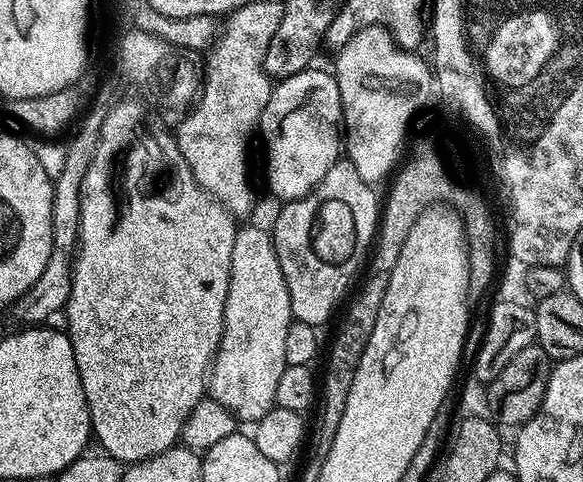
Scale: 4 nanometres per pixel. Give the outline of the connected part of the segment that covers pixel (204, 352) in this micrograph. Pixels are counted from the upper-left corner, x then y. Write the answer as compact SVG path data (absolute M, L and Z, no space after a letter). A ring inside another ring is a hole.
M131 109L120 110L119 114L109 119L108 126L102 126L97 152L94 153L94 159L82 181L80 208L79 246L76 248L75 262L72 264L73 284L69 301L63 310L63 317L69 322L67 334L71 341L71 349L75 353L79 381L83 381L83 393L89 410L91 431L96 442L97 439L101 442L100 450L108 458L115 459L122 465L138 463L174 446L181 438L181 430L191 409L195 409L195 405L199 405L199 401L206 398L209 368L221 340L223 309L227 301L227 289L231 277L231 245L235 245L238 224L234 216L230 215L216 199L210 198L193 180L188 165L182 163L180 155L166 150L161 139L143 133L143 129L139 127L138 118ZM121 158L126 159L125 164L117 163ZM113 174L121 175L125 192L121 195L121 216L117 219L117 228L109 231L109 175Z

